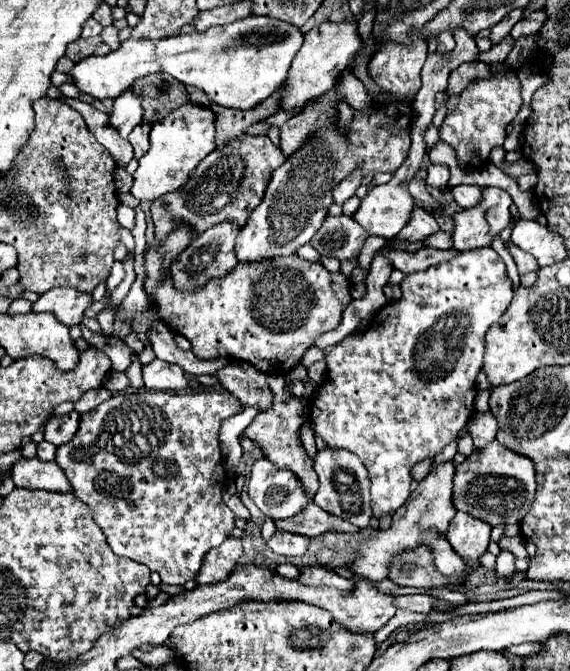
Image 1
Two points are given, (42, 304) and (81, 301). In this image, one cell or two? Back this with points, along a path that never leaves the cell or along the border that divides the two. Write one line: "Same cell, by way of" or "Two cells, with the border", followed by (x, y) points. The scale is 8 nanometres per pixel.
Same cell, by way of (51, 301), (59, 303), (73, 313)

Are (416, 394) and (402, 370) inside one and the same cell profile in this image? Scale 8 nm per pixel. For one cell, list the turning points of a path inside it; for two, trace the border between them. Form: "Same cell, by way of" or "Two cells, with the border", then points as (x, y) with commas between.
Same cell, by way of (403, 376)

